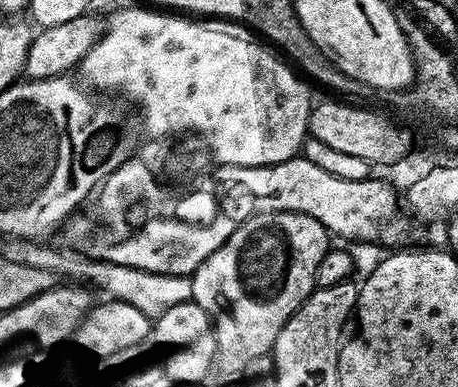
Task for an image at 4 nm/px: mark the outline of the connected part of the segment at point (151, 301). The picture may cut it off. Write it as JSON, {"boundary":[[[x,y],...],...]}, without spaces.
{"boundary":[[[22,243],[16,253],[17,260],[28,263],[32,267],[44,267],[53,269],[59,274],[70,273],[74,265],[90,281],[95,281],[100,288],[106,292],[107,298],[124,303],[132,303],[136,311],[144,311],[144,315],[151,319],[157,319],[168,311],[168,307],[176,307],[176,303],[184,303],[192,298],[192,283],[189,276],[180,276],[176,274],[157,273],[147,269],[137,269],[134,266],[117,265],[111,261],[100,261],[91,259],[78,252],[73,247],[66,249],[41,249],[38,243]]]}

